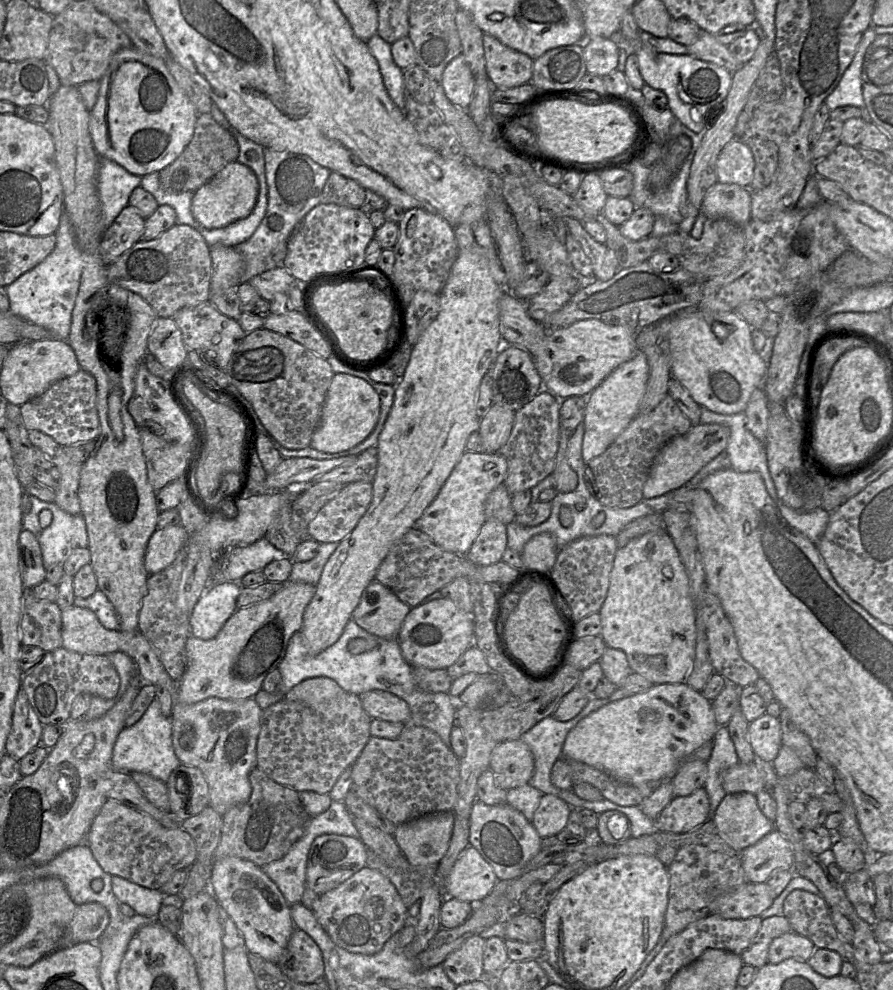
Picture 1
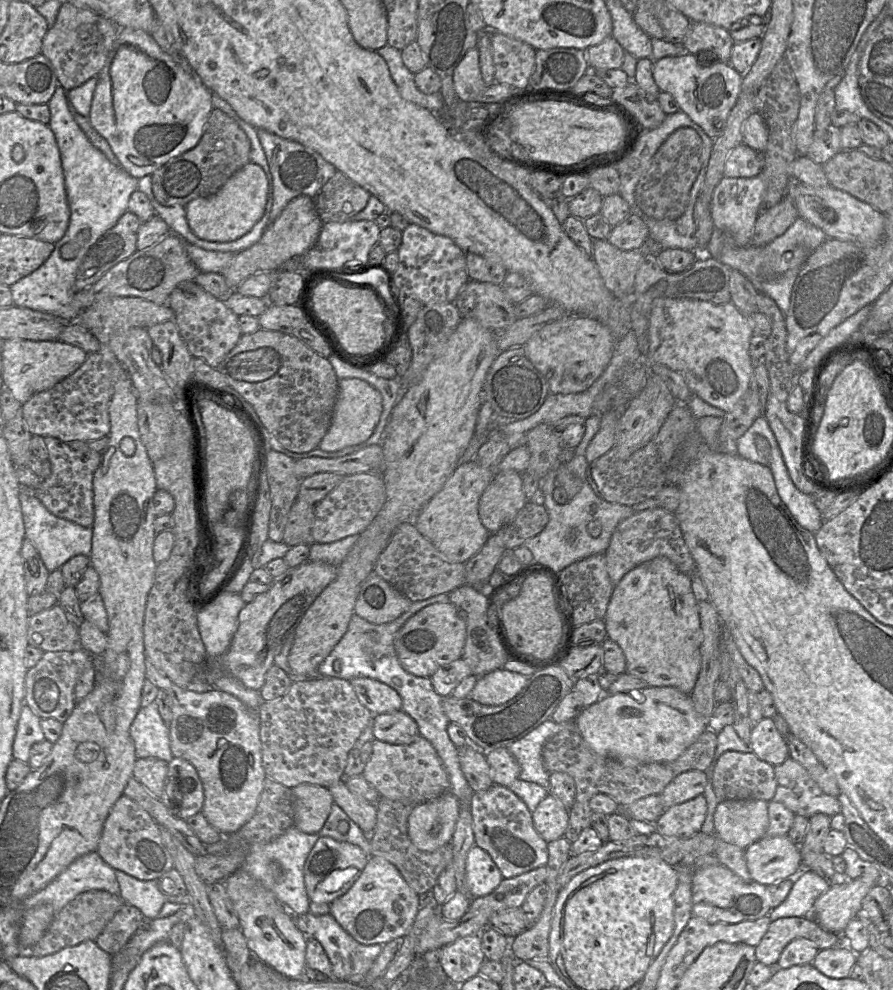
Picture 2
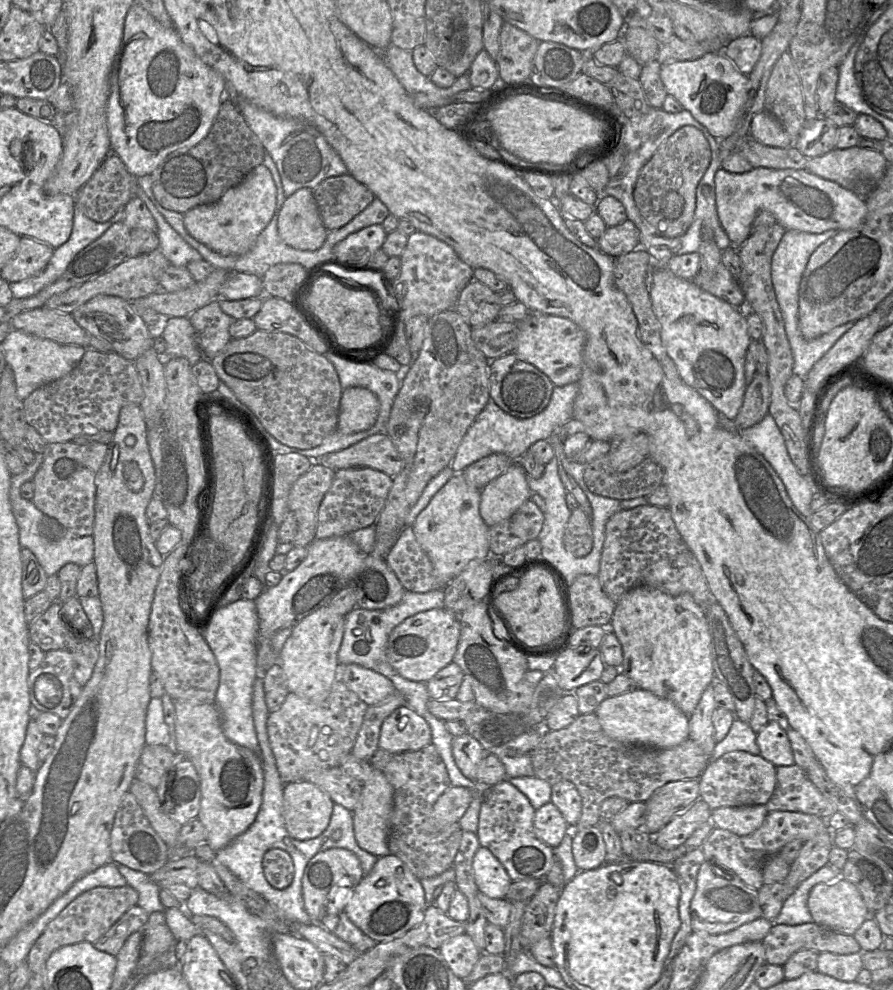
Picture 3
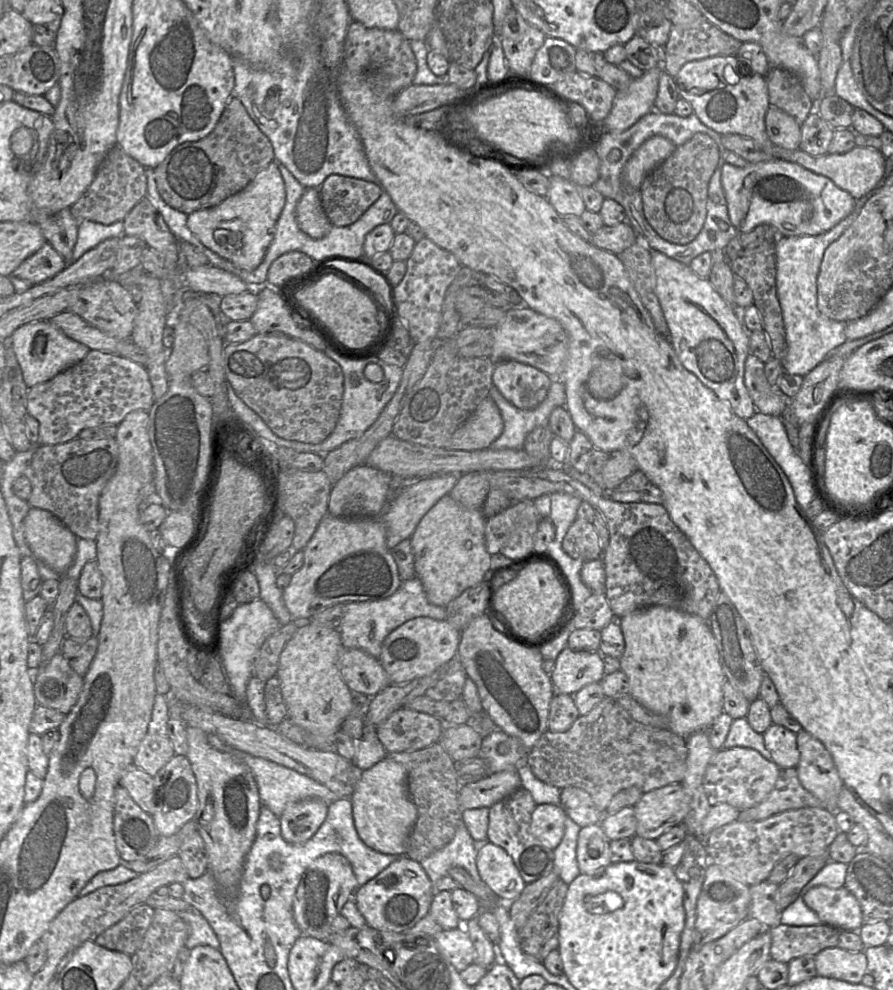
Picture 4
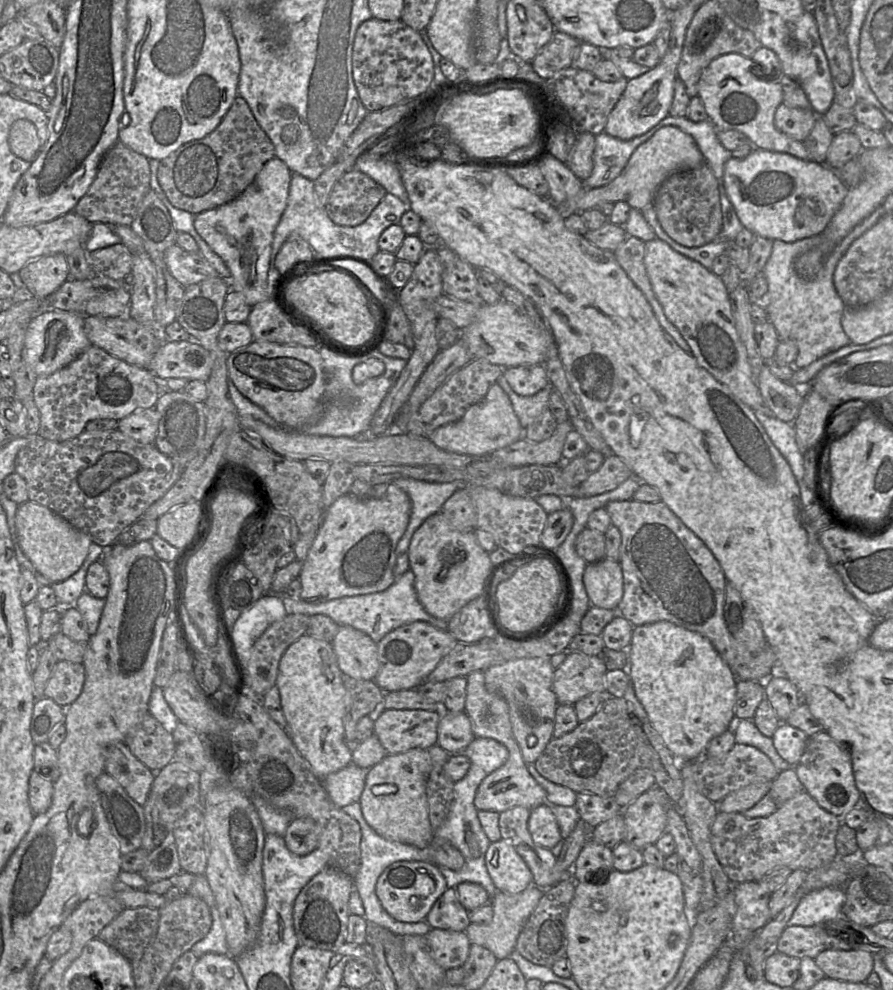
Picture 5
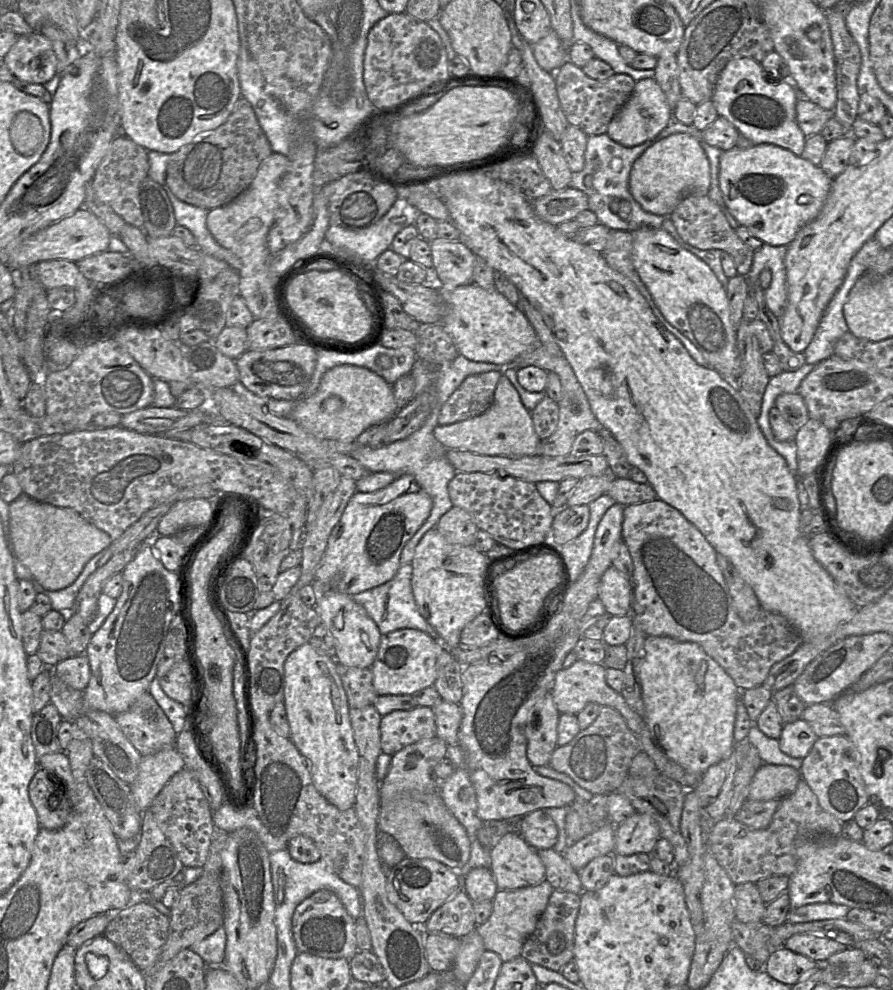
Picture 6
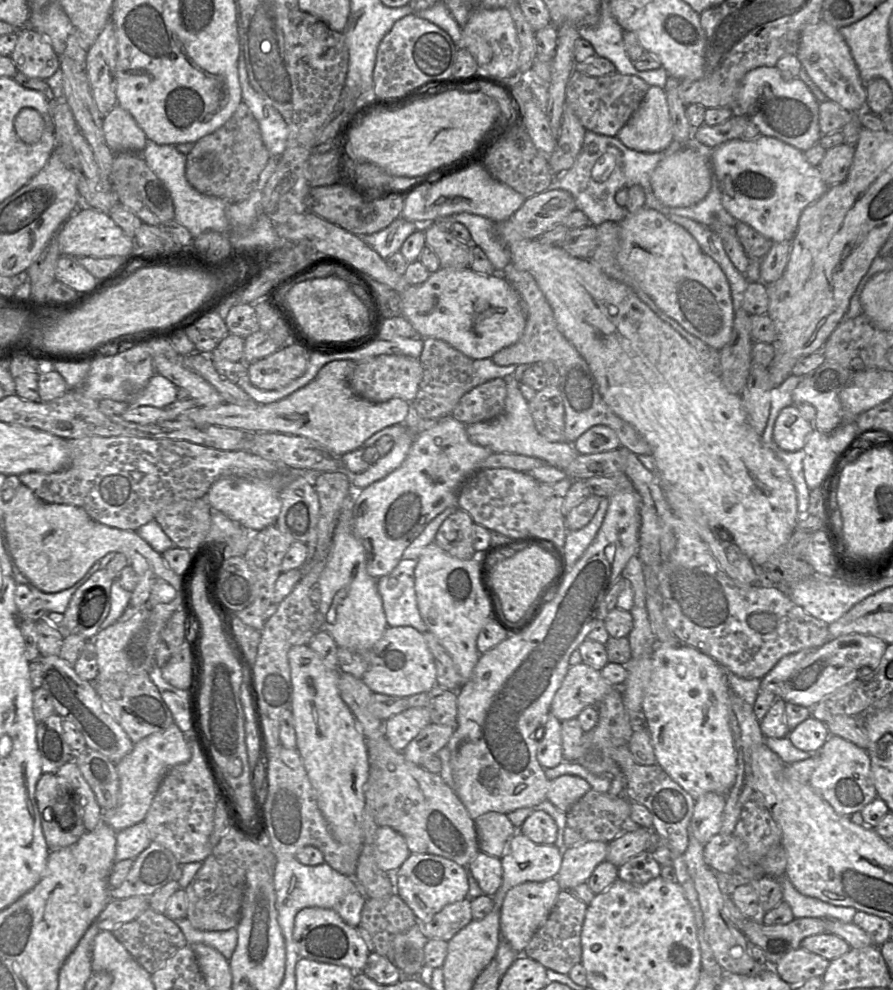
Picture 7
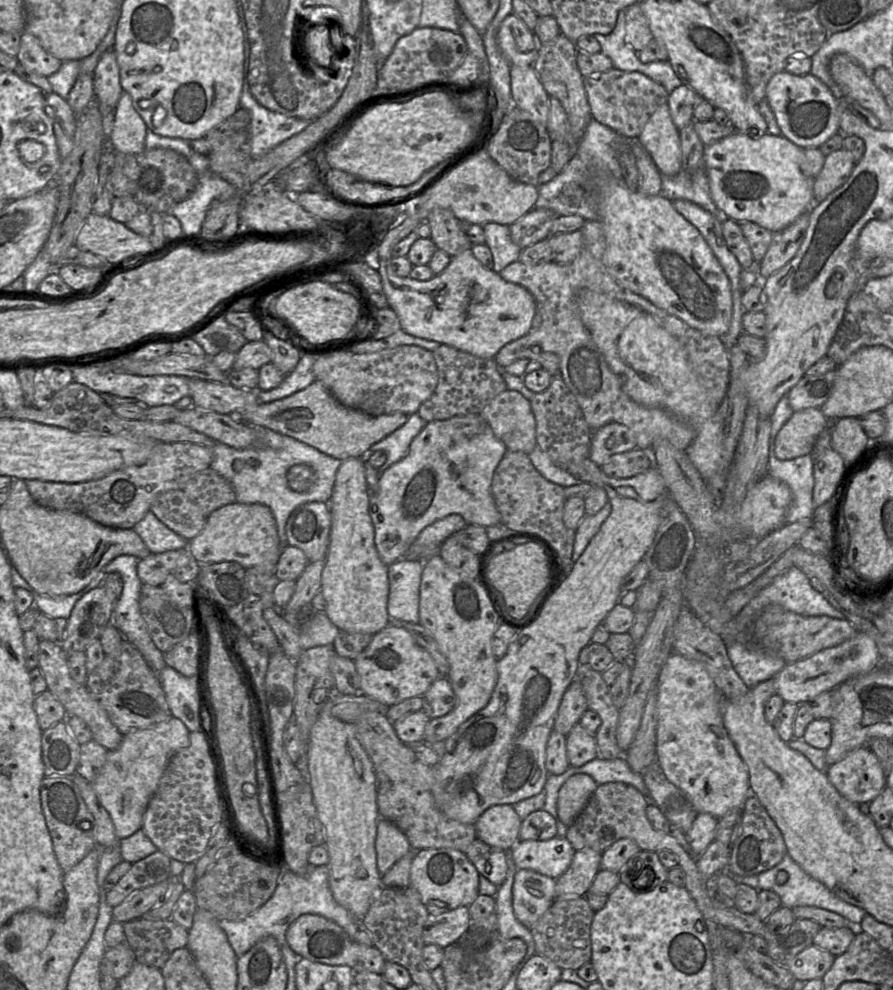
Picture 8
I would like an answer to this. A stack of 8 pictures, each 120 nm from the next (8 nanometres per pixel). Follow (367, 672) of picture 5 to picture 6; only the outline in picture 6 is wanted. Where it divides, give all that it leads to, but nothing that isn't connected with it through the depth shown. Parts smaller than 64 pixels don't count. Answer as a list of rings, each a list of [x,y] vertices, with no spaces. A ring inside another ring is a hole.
[[[325,590],[320,592],[314,608],[320,617],[320,622],[327,627],[334,638],[335,661],[349,667],[371,667],[377,655],[381,633],[364,607],[348,594]]]

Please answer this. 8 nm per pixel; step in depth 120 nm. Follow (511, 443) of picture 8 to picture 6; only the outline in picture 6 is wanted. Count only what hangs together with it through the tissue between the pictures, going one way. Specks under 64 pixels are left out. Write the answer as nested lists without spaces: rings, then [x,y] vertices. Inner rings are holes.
[[[489,371],[466,377],[442,405],[438,425],[449,425],[484,413],[492,404],[500,371]]]

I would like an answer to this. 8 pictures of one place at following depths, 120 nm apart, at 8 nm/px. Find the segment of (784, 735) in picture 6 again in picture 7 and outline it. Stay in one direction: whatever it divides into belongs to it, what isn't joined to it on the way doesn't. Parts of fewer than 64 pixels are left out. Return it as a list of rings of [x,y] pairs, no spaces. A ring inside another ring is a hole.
[[[812,715],[787,735],[796,748],[816,754],[829,736],[830,733],[826,724]]]

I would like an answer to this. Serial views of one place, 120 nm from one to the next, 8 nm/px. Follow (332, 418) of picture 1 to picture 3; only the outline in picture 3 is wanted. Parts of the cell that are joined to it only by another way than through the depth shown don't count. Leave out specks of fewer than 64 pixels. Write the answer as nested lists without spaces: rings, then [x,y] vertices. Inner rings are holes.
[[[367,388],[343,389],[336,429],[342,434],[353,434],[370,429],[379,413],[379,400]]]

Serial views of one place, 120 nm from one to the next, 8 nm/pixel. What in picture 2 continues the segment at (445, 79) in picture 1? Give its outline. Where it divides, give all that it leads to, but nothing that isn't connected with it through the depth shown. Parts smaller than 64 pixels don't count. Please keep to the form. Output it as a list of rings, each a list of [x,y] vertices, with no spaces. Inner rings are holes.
[[[477,48],[468,50],[455,68],[453,86],[457,98],[467,102],[476,101],[476,97],[488,87],[481,76]]]

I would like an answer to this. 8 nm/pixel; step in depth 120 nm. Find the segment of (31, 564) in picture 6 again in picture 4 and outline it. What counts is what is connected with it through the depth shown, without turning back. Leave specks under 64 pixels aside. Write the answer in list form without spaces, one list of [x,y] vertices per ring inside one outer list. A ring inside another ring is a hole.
[[[30,507],[24,518],[24,536],[34,555],[47,567],[64,574],[76,555],[77,537],[51,512]]]

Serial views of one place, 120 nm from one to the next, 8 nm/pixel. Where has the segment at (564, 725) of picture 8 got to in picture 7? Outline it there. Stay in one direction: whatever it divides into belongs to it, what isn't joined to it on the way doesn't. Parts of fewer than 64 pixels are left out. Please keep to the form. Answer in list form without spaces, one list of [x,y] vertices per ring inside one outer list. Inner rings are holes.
[[[585,663],[570,666],[555,693],[550,712],[561,722],[578,715],[588,706],[597,706],[613,689],[601,672]]]

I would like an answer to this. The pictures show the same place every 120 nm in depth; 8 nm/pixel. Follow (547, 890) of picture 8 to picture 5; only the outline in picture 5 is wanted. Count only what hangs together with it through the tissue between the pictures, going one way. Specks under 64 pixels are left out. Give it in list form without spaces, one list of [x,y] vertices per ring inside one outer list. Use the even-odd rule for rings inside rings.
[[[532,884],[523,892],[507,894],[498,891],[489,902],[493,908],[493,919],[488,925],[472,924],[467,927],[466,934],[472,944],[480,945],[491,951],[498,959],[509,958],[516,949],[517,938],[530,914],[538,905],[544,890]]]

